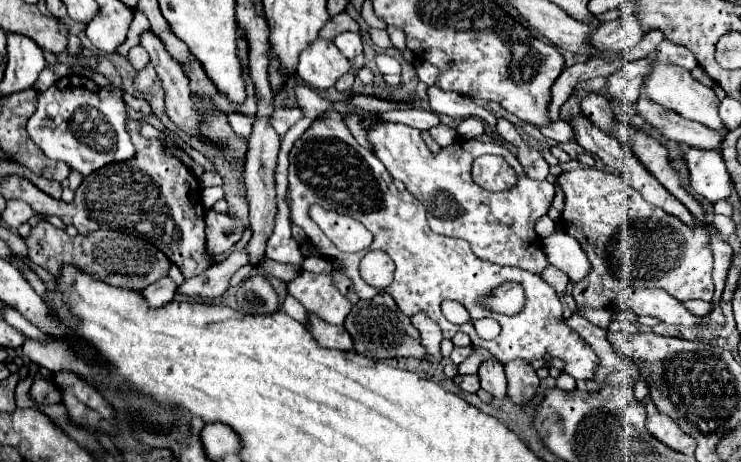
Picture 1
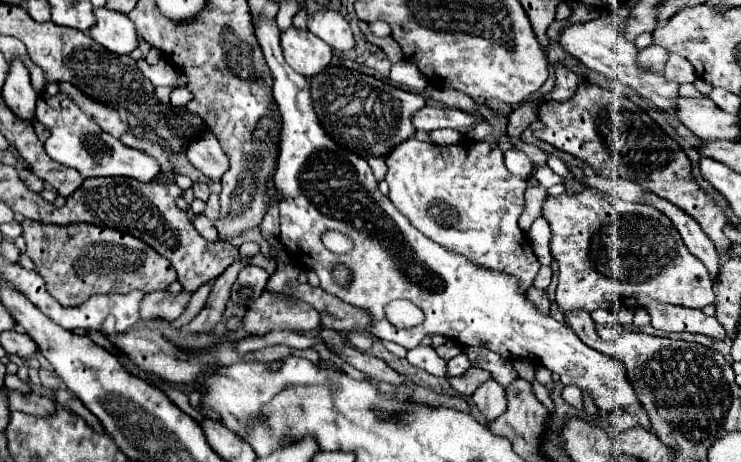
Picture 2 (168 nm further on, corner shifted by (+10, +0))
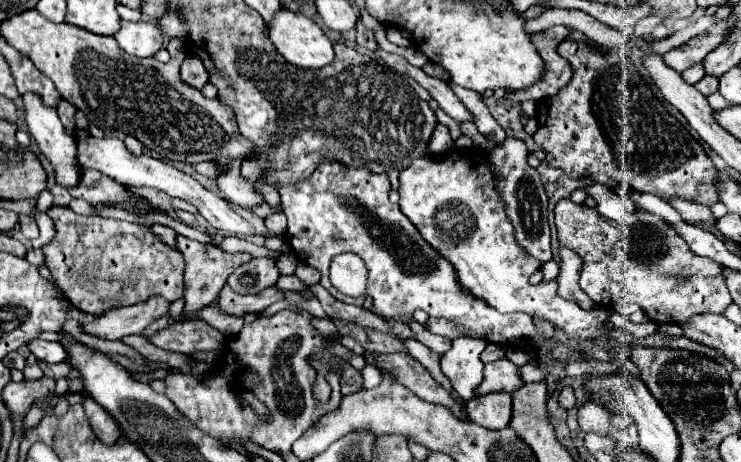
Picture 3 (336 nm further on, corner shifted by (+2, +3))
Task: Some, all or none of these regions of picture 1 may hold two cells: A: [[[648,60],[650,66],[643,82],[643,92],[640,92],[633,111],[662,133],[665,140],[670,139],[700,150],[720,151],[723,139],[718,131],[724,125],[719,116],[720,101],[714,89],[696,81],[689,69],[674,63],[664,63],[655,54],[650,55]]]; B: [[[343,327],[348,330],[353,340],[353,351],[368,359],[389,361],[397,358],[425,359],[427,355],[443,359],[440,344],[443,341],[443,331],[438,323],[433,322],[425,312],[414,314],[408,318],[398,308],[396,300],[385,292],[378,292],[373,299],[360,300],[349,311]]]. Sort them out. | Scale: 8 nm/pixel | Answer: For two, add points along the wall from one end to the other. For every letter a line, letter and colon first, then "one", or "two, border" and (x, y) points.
A: two, border (643, 92), (662, 106), (717, 131)
B: two, border (411, 318), (411, 323), (419, 333), (420, 342), (429, 353)

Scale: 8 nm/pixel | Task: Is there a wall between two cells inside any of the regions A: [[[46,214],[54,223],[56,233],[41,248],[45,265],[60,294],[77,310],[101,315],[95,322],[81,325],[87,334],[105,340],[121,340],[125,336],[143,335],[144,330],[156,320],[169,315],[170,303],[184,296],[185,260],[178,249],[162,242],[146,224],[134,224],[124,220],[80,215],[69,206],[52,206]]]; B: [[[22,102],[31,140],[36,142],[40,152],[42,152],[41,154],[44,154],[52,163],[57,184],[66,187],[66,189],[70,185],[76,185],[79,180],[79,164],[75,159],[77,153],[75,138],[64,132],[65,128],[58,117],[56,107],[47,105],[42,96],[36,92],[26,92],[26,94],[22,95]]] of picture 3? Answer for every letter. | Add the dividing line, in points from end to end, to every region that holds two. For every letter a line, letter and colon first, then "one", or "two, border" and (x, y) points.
A: two, border (170, 302), (162, 295), (153, 294), (136, 303), (108, 308), (101, 315)
B: one

